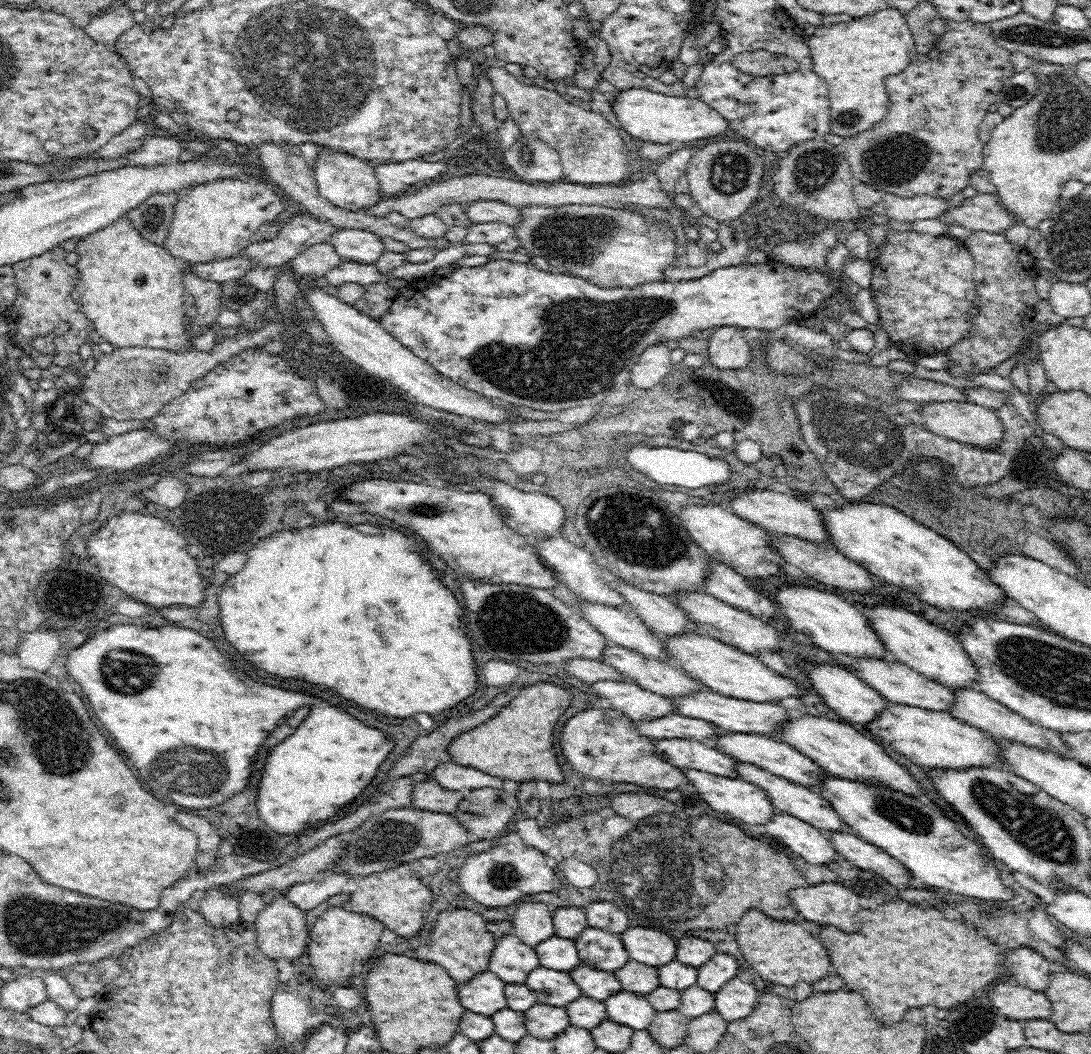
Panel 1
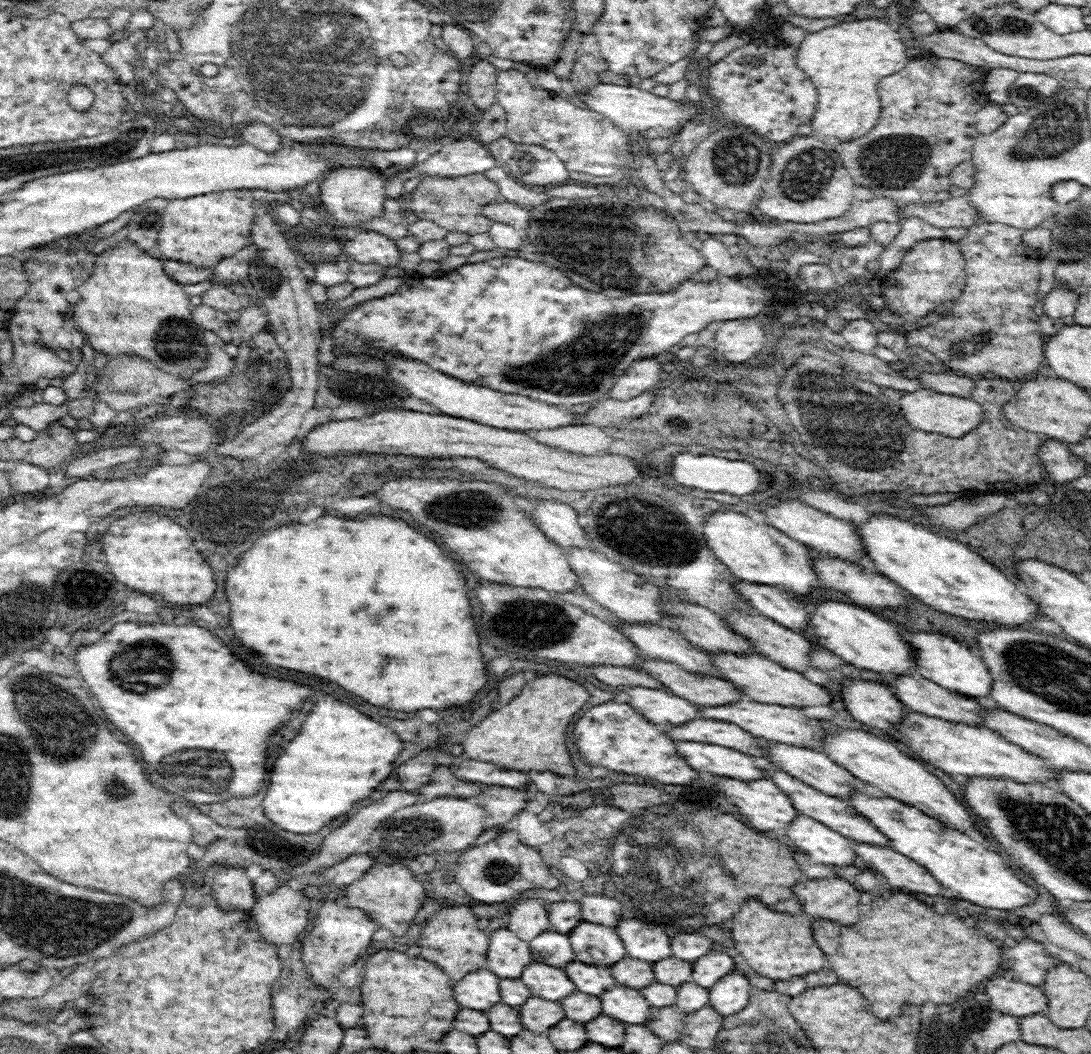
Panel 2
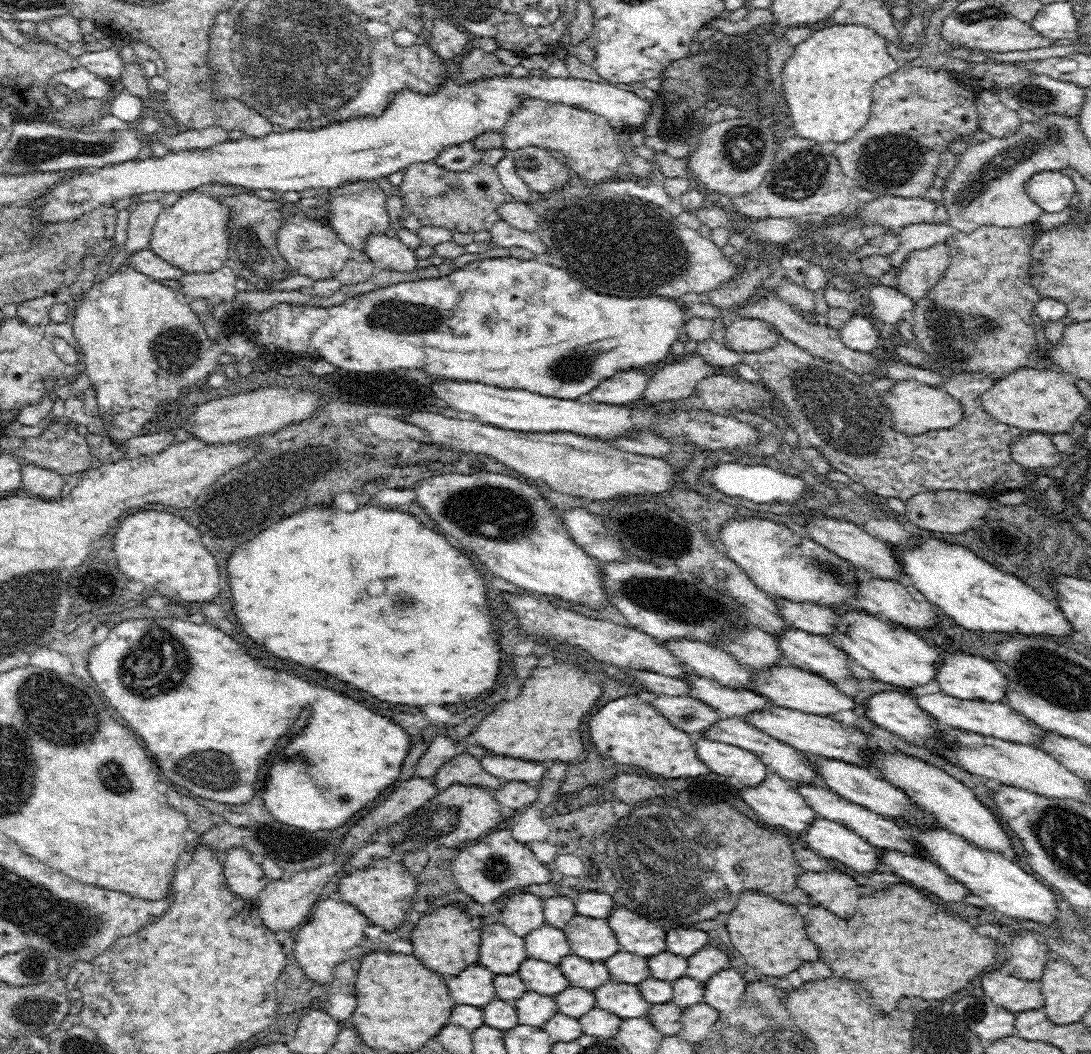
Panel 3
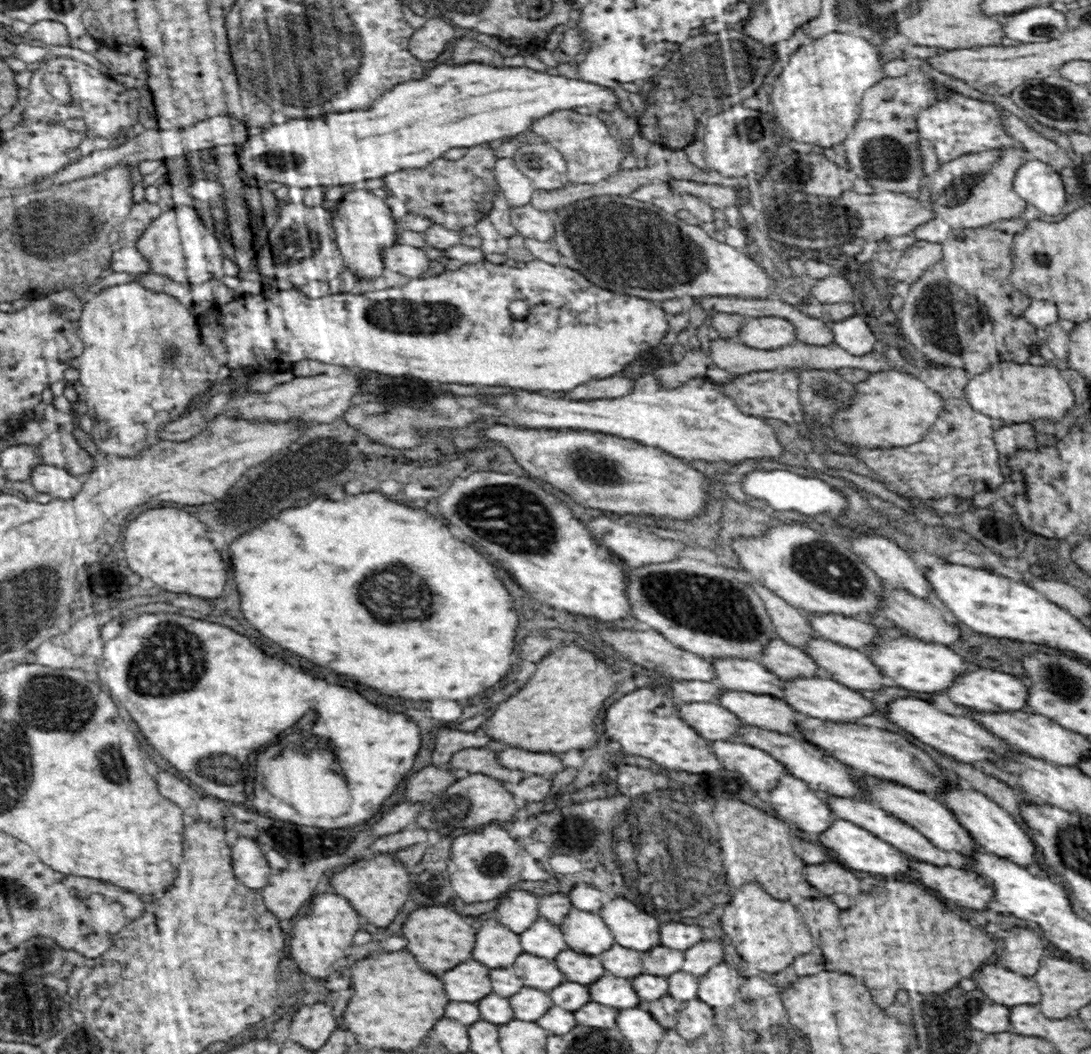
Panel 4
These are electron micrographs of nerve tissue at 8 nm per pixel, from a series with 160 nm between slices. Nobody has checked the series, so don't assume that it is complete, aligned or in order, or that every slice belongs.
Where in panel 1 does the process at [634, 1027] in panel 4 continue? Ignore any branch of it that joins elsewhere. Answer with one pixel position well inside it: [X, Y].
[645, 1053]

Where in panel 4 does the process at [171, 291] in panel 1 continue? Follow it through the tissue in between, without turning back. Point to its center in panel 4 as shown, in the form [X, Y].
[144, 361]

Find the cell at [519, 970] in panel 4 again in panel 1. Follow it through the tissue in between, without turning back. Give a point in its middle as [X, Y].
[556, 989]

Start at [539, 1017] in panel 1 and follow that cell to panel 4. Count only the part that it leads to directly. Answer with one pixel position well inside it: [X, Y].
[529, 1004]

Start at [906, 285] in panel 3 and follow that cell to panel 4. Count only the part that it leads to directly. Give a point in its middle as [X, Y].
[919, 258]

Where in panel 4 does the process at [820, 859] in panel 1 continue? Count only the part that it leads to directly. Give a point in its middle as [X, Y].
[856, 847]

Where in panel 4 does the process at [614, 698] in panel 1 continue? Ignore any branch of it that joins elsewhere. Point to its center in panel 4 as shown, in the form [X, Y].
[712, 721]

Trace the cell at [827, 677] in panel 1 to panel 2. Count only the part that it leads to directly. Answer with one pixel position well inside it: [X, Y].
[872, 704]

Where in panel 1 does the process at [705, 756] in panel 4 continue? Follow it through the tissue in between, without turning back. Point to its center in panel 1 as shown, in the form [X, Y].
[602, 743]

